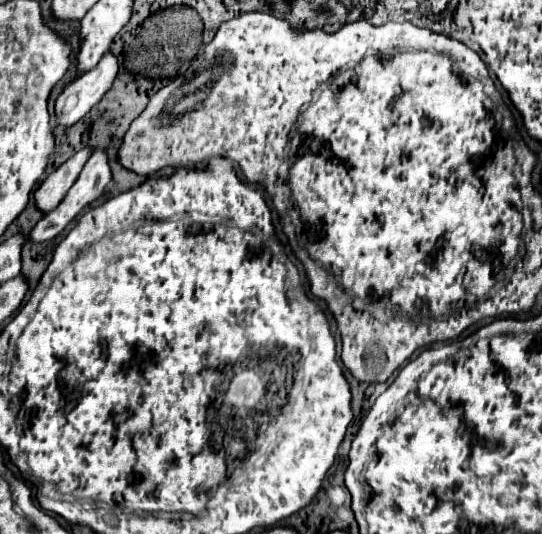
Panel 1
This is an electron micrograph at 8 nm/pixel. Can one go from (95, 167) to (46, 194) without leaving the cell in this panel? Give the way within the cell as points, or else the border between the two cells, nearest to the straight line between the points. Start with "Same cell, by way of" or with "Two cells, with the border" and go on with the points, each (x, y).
Two cells, with the border (45, 213), (54, 210), (68, 195), (70, 188), (76, 183), (82, 168), (84, 168), (90, 156), (95, 152), (95, 149)

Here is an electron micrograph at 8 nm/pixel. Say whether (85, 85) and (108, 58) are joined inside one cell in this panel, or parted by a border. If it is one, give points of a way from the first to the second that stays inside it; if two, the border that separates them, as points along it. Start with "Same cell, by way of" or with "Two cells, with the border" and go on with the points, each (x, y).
Same cell, by way of (98, 83)

